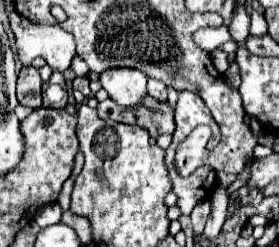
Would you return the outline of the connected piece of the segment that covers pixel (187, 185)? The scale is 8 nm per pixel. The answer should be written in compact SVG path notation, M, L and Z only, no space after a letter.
M174 160L164 162L168 168L168 176L172 180L172 192L178 196L176 206L180 208L182 214L190 214L192 208L200 202L210 198L212 190L216 188L216 172L208 166L200 167L192 176L182 178L174 170Z

